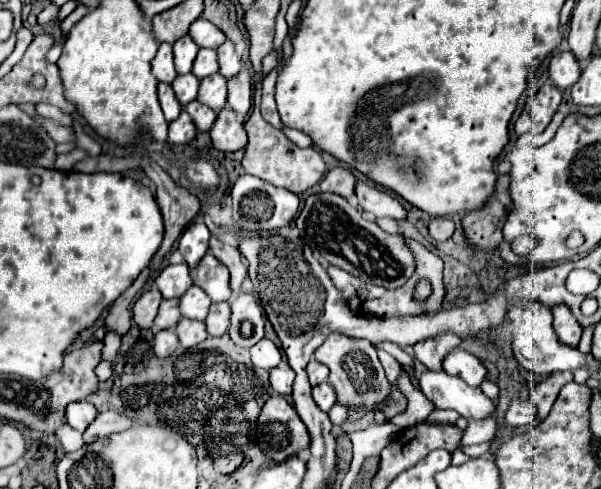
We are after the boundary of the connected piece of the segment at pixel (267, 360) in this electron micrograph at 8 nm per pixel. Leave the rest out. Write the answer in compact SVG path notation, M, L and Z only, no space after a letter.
M262 339L258 341L254 347L250 347L250 359L254 363L254 367L260 367L260 369L274 369L280 359L282 359L282 353L280 349L268 341L268 339Z

